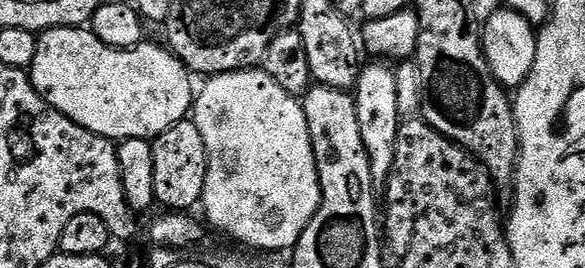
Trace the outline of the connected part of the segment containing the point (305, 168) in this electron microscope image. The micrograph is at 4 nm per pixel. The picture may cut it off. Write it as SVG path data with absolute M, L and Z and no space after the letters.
M250 68L248 70L236 70L226 74L215 74L204 79L205 87L198 89L191 111L191 121L199 128L199 136L203 136L203 144L207 148L207 180L205 191L200 200L200 205L205 206L205 214L209 217L208 225L230 234L237 242L245 246L254 246L257 252L289 252L297 245L299 236L303 236L303 228L311 224L315 212L321 207L321 181L315 164L315 152L311 144L311 132L307 128L307 116L305 107L294 95L283 92L279 84L264 68Z

